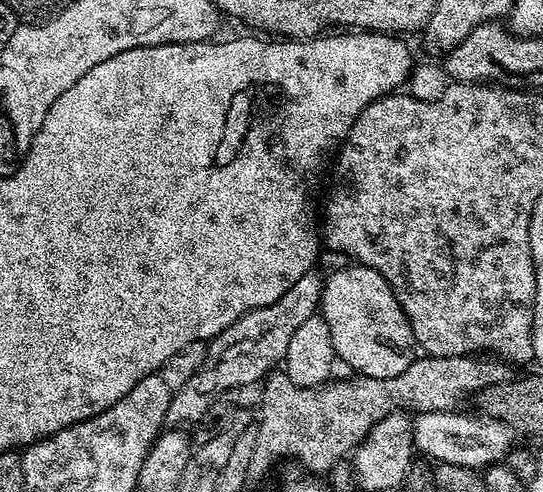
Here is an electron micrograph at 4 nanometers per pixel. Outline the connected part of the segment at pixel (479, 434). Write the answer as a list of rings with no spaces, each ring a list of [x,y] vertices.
[[[431,411],[430,413],[418,413],[412,418],[413,423],[413,444],[418,454],[426,453],[430,457],[428,460],[433,463],[443,465],[454,465],[455,467],[467,467],[478,471],[484,470],[486,467],[504,462],[515,449],[513,437],[515,438],[515,430],[510,425],[504,425],[502,421],[494,417],[486,417],[484,415],[476,415],[472,417],[469,413],[461,413],[465,411]]]

